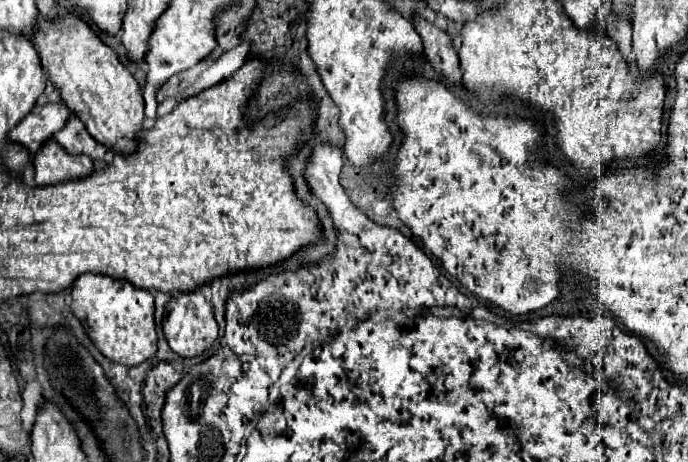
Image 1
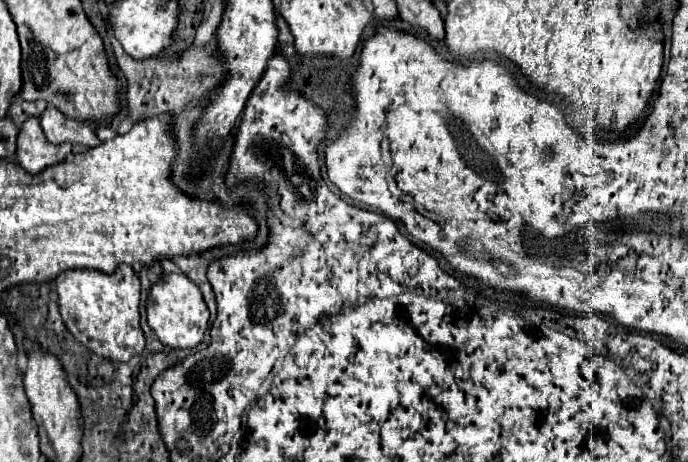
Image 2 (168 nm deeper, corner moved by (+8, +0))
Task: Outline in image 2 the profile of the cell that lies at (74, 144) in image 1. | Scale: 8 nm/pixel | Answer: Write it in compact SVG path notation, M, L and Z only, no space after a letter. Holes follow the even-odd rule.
M48 106L42 112L40 126L52 144L70 142L73 146L79 144L86 148L94 148L101 143L92 124L70 120L62 112L58 112L58 108L54 106Z

